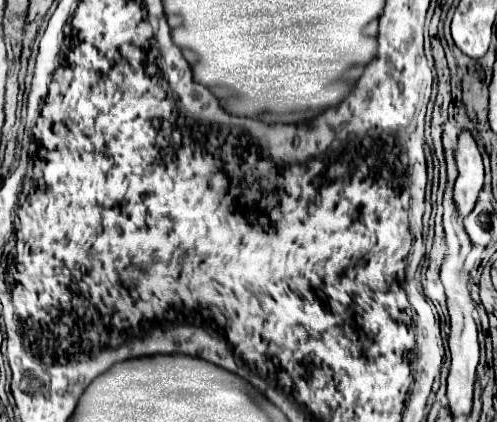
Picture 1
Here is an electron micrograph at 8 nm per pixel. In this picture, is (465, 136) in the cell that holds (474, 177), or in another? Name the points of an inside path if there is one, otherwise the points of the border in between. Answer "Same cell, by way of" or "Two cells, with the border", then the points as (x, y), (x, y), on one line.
Same cell, by way of (470, 157)

